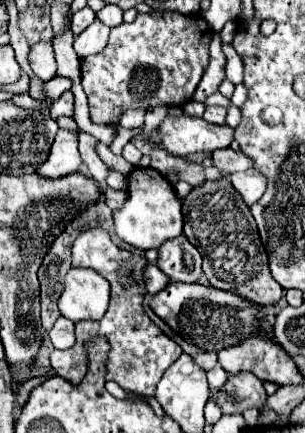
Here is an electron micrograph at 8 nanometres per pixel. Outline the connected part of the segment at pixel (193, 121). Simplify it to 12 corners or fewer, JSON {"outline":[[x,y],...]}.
{"outline":[[167,115],[161,145],[179,157],[229,147],[233,129]]}

